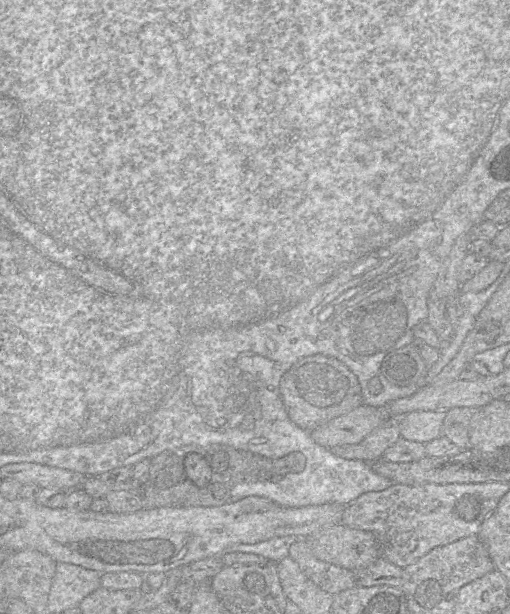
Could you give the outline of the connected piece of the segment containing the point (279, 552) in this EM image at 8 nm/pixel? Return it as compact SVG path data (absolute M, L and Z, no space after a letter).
M289 535L274 537L254 544L236 544L224 549L223 554L234 552L253 553L271 562L278 563L289 556L290 546L298 539L295 535Z

